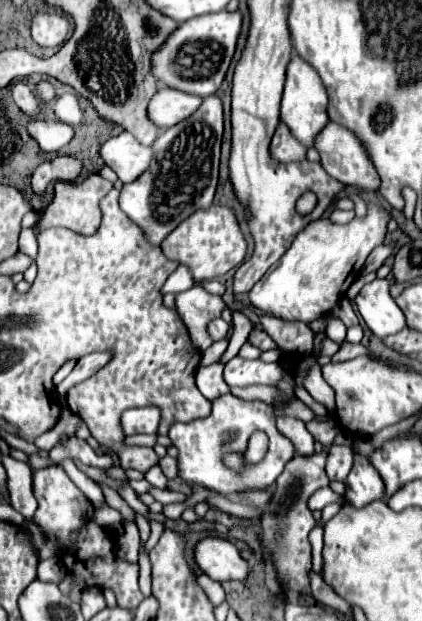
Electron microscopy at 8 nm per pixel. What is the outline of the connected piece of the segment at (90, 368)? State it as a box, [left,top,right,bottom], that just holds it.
[56,350,112,396]

